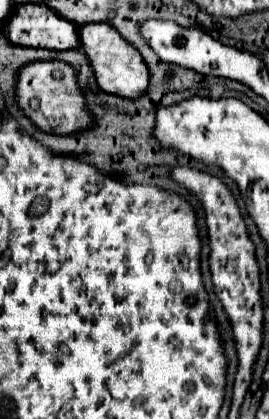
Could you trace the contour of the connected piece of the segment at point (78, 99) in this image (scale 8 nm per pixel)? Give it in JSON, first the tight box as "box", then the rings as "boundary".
{"box":[17,60,93,134],"boundary":[[[45,60],[23,66],[17,78],[17,100],[23,112],[45,132],[75,134],[93,126],[93,116],[89,116],[87,100],[79,88],[75,70],[69,64],[63,64],[61,60]]]}

